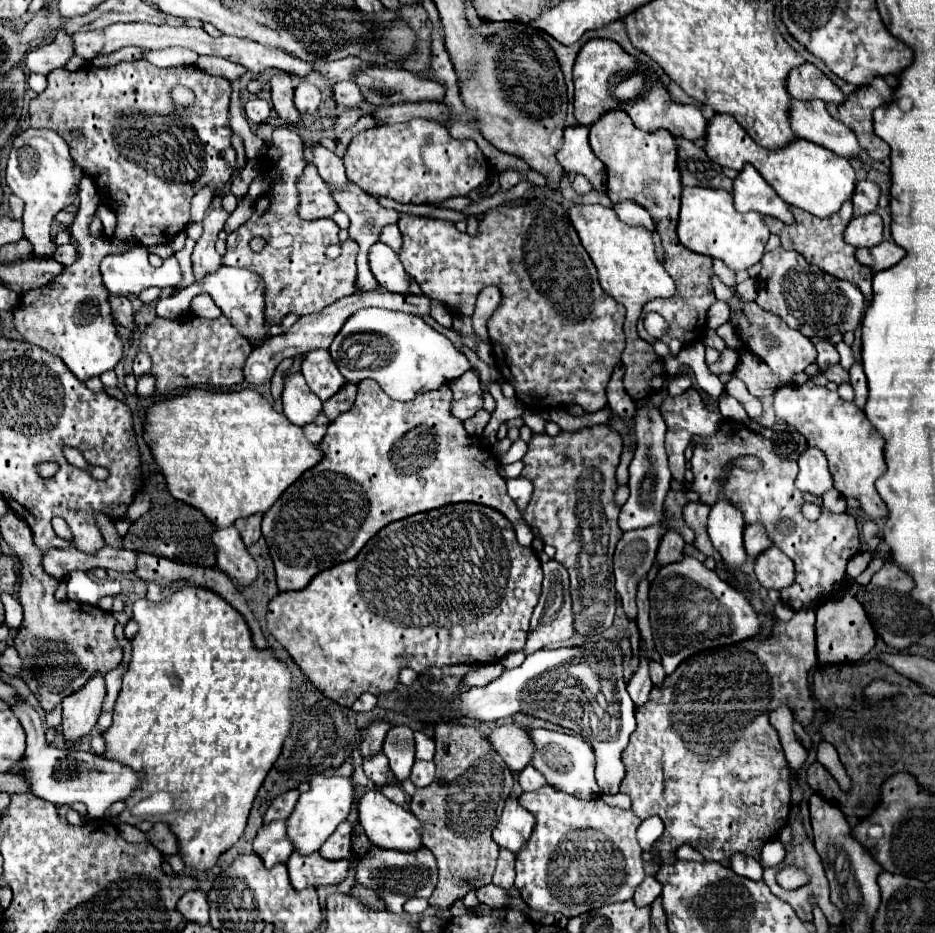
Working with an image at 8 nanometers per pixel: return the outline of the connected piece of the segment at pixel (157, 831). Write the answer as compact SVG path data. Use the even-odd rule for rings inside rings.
M154 824L148 830L148 842L152 842L154 848L158 848L162 854L176 854L178 852L178 842L176 836L170 832L166 824Z

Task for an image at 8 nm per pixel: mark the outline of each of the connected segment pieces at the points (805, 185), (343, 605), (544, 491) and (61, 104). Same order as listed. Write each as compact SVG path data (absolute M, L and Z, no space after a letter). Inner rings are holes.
M714 114L706 126L706 154L720 166L742 170L744 164L752 164L762 178L776 190L776 194L790 206L798 206L814 216L826 218L840 210L842 202L850 200L856 188L856 176L850 162L834 152L816 146L810 140L794 140L784 148L768 150L758 146L744 128L730 114Z
M448 504L444 508L436 508L430 512L420 512L410 518L396 520L382 528L374 538L368 540L368 544L358 552L354 560L348 560L344 564L338 564L334 568L322 570L312 578L312 582L298 592L280 592L276 594L268 604L266 624L268 632L288 650L292 660L298 664L298 668L304 672L304 676L328 698L338 702L340 706L350 708L360 694L386 694L396 688L398 674L402 668L412 668L416 672L426 672L428 668L436 666L452 666L458 662L480 662L490 664L502 660L506 654L522 650L528 636L530 616L532 610L542 594L542 566L532 548L524 548L518 544L514 526L508 518L504 518L500 512L482 506L482 504Z
M606 424L582 428L580 432L560 432L550 438L548 434L532 434L528 442L528 452L522 458L524 470L522 478L530 480L534 486L532 498L522 512L528 526L538 530L538 538L544 544L556 548L554 560L560 562L570 574L570 596L572 596L572 614L574 628L582 636L594 636L612 626L614 610L616 610L616 590L612 582L612 556L618 540L622 538L622 530L618 528L618 512L620 508L614 504L616 492L616 466L620 464L622 454L622 438L610 430Z
M136 60L136 62L120 62L118 66L112 68L94 68L94 66L84 66L76 72L68 72L66 68L58 68L52 70L48 74L48 88L38 94L36 98L30 100L30 124L32 128L52 128L56 130L70 146L70 154L74 158L74 162L84 170L84 174L92 176L92 180L96 182L96 190L98 196L102 200L102 204L110 204L108 208L116 214L116 230L112 234L114 240L118 242L134 242L136 246L154 246L154 244L170 244L176 234L180 234L188 222L190 222L190 206L192 206L192 198L196 196L196 192L204 186L210 186L214 196L220 196L224 192L224 186L228 184L232 172L236 170L236 150L230 144L230 116L228 116L228 106L230 106L230 82L226 78L218 78L218 76L210 76L200 68L192 68L192 66L178 66L178 68L158 68L154 64L150 64L148 60ZM174 86L186 86L194 92L194 104L190 108L182 108L176 106L176 102L170 98L170 92ZM80 130L82 136L74 138L74 132Z

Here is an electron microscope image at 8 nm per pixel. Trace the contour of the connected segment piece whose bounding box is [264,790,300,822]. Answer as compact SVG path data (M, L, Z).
M290 790L290 792L278 796L278 798L270 804L270 808L266 810L266 816L264 816L266 822L268 822L268 818L270 818L270 820L286 820L286 818L292 814L296 802L298 802L298 796L300 796L298 790Z

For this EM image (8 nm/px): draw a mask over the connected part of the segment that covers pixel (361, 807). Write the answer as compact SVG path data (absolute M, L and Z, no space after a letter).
M378 790L364 792L356 804L356 810L358 810L360 826L364 828L370 842L374 842L376 846L388 848L388 850L400 850L400 852L412 852L412 850L418 850L422 846L422 842L420 842L420 834L422 834L420 820L414 814L404 812L402 806L390 802L382 792L378 792Z

